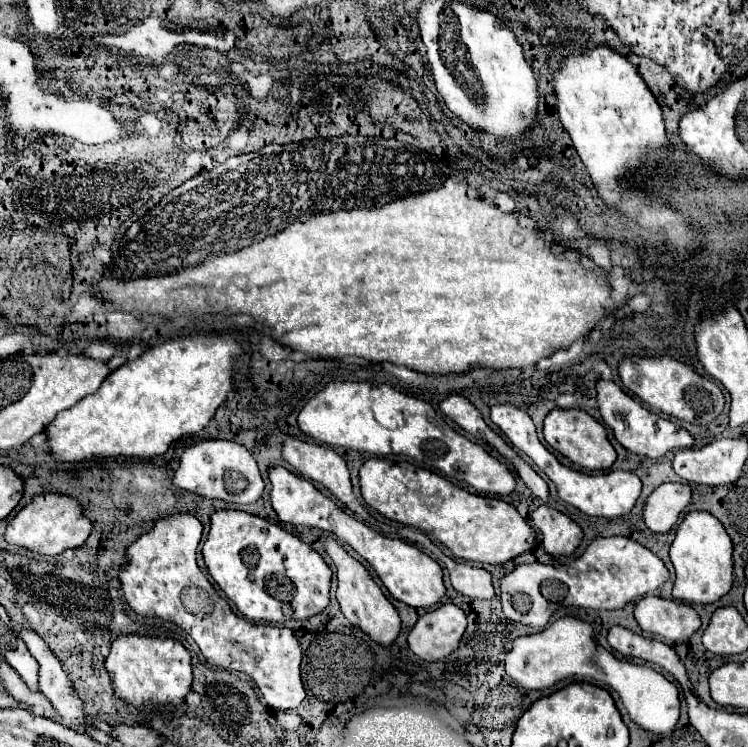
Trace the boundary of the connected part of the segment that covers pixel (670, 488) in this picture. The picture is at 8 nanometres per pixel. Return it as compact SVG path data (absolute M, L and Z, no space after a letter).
M663 483L645 501L643 523L653 533L667 533L679 513L691 501L691 487L685 483Z

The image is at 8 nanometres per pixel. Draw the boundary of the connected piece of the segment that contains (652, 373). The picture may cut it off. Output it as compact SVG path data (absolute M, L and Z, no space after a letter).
M669 357L623 359L619 365L619 377L621 377L623 385L629 391L633 391L641 401L649 403L653 409L657 409L669 417L675 417L675 419L681 419L687 423L707 425L719 417L719 413L723 411L723 405L725 405L725 395L715 381L697 375L687 365L683 365L675 359L669 359Z

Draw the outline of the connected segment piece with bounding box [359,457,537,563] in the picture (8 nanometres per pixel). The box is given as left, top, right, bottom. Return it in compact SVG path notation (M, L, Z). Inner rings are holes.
M367 459L361 469L361 497L387 519L411 525L441 541L457 559L477 563L505 563L529 551L537 533L525 523L517 509L501 499L471 495L441 475L419 469L407 461Z

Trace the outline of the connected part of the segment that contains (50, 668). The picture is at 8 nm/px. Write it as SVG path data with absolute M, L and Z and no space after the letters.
M11 621L11 623L13 623L13 629L19 633L19 637L25 641L29 653L37 659L37 663L39 663L39 689L41 689L41 691L51 699L53 707L55 707L57 713L59 713L61 723L65 723L65 725L71 727L71 729L91 727L91 723L89 723L89 719L87 719L87 713L85 713L85 705L83 705L83 701L81 701L79 695L75 693L71 679L67 677L67 673L63 671L59 659L51 653L51 649L47 647L47 643L45 643L45 641L43 641L35 631L27 629L23 623L19 623L19 621Z

